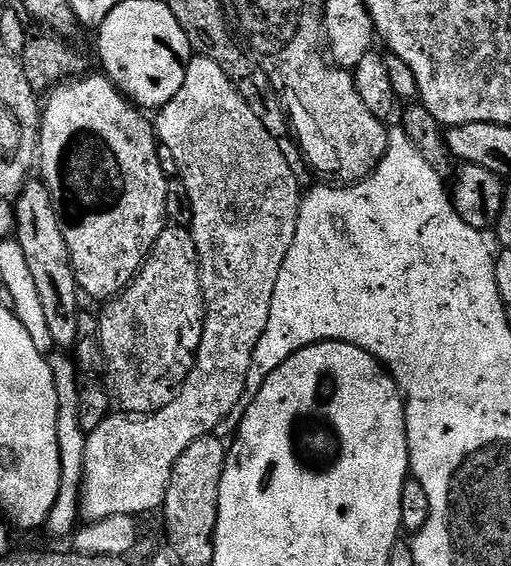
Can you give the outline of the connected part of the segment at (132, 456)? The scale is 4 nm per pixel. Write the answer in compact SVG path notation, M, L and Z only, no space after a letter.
M206 57L192 58L191 64L185 73L185 85L158 112L159 120L154 120L153 126L157 132L157 139L164 147L168 147L173 153L173 161L177 161L179 170L178 178L184 183L187 190L187 201L191 211L191 223L189 230L193 241L197 245L199 254L199 276L201 277L201 289L203 290L203 304L207 307L207 315L203 319L203 340L195 353L195 367L189 373L189 377L183 383L183 388L177 393L177 397L165 409L154 411L152 415L141 415L132 417L127 413L112 413L108 415L97 429L93 429L87 435L85 445L85 461L83 462L83 489L81 492L81 502L79 514L87 523L96 523L105 517L114 515L134 515L142 517L146 511L158 512L165 501L165 493L171 484L173 477L173 465L177 465L177 457L193 445L201 437L212 434L215 426L222 419L226 419L232 411L236 410L244 402L247 390L247 374L253 361L253 349L257 349L257 341L261 341L261 333L265 333L265 325L269 325L269 305L273 305L273 288L277 286L277 276L281 273L281 265L285 265L285 253L289 253L289 245L293 245L293 233L297 233L297 217L299 216L299 204L301 202L301 182L293 175L289 169L289 164L282 156L279 148L279 140L273 138L266 132L264 125L258 121L256 114L249 109L239 95L237 88L231 84L231 79L225 77L223 70Z

